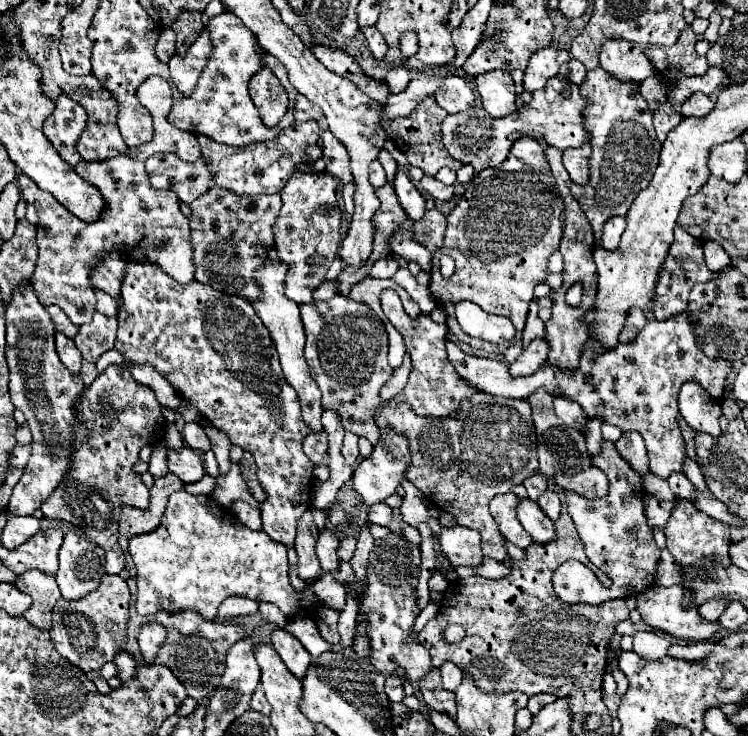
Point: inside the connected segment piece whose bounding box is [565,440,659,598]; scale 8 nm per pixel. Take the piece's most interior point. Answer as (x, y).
(617, 539)

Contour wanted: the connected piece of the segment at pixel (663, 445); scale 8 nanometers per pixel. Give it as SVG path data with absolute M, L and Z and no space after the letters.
M679 314L665 322L649 320L649 328L643 328L635 342L619 344L611 354L595 354L595 350L587 350L585 346L581 366L575 374L563 374L563 370L555 370L547 364L527 378L511 378L505 362L469 356L451 340L447 342L447 352L455 372L479 392L505 398L527 398L527 394L533 394L541 386L553 396L561 390L565 396L581 404L589 418L603 418L607 424L613 424L623 432L639 432L647 444L649 470L663 480L667 480L673 472L683 472L683 464L687 460L685 442L677 426L677 396L681 384L695 380L717 400L725 390L725 376L731 372L729 362L711 360L701 354L699 340L695 338L687 314Z

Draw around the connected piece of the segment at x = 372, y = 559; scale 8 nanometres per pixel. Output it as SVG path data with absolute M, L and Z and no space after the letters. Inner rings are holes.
M393 534L389 538L377 538L375 546L367 560L367 594L359 608L361 618L367 620L369 636L369 660L379 672L395 672L399 666L405 668L405 674L411 682L417 682L431 670L431 656L427 648L419 644L413 634L415 618L419 616L417 606L417 578L421 570L419 546L411 544L405 536Z

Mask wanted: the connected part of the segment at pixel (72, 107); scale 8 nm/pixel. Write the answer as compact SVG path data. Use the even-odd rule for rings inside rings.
M67 96L57 100L55 112L43 124L47 140L55 146L59 156L71 166L77 166L81 160L77 152L77 140L85 124L87 124L87 112L77 102L71 102L71 98Z

